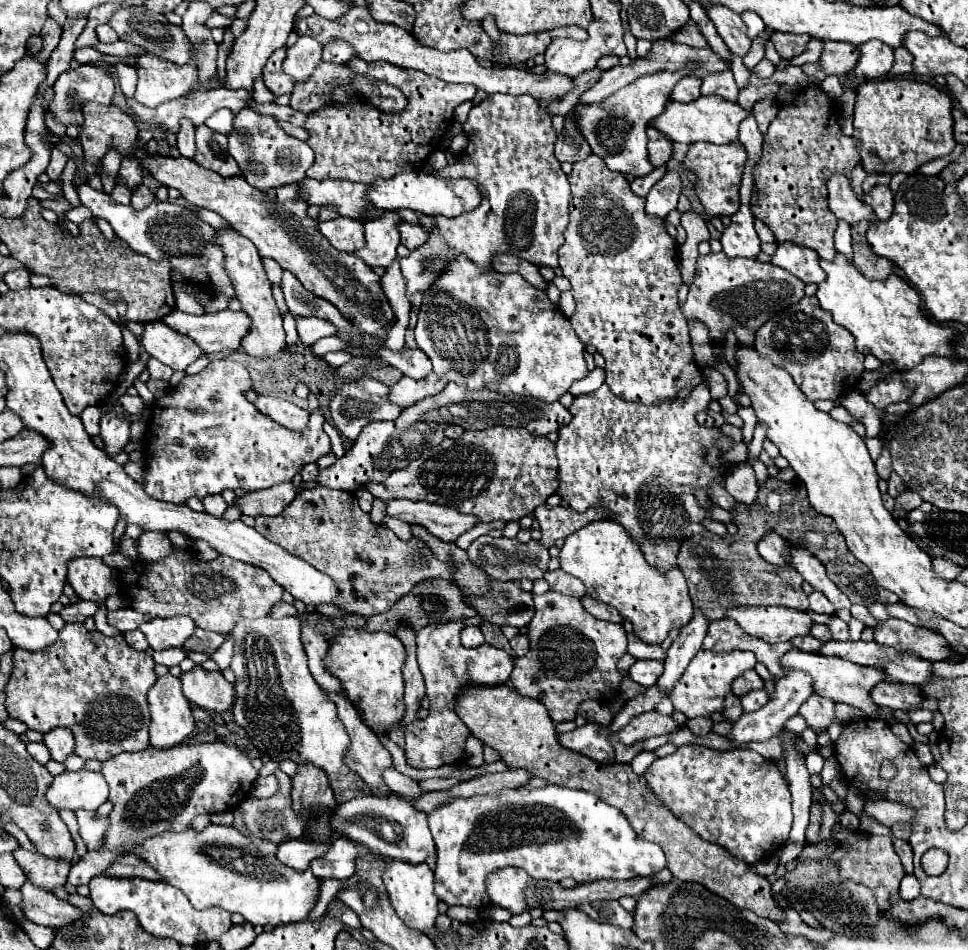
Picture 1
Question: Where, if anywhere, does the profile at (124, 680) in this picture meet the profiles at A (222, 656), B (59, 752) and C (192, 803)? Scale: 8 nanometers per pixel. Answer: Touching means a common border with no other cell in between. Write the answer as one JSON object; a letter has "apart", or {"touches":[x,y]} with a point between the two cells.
{"A":"apart","B":{"touches":[69,729]},"C":{"touches":[126,751]}}

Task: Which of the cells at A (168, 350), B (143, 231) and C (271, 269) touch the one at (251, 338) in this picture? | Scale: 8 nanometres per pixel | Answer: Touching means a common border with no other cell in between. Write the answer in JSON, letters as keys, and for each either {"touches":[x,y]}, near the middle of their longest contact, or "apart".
{"A":"apart","B":{"touches":[222,263]},"C":{"touches":[265,272]}}

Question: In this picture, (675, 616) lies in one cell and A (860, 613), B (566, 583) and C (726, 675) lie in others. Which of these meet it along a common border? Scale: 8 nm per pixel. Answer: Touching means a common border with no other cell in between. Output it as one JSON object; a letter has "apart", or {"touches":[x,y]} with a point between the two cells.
{"A":"apart","B":{"touches":[576,578]},"C":"apart"}

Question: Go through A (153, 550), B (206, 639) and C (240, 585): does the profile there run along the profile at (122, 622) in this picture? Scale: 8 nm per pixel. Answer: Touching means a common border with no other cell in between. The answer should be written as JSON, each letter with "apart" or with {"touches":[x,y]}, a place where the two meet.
{"A":"apart","B":"apart","C":{"touches":[139,612]}}

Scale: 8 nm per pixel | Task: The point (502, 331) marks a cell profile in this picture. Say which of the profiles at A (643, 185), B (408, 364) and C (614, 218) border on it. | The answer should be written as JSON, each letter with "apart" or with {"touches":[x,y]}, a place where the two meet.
{"A":"apart","B":{"touches":[426,356]},"C":{"touches":[576,333]}}

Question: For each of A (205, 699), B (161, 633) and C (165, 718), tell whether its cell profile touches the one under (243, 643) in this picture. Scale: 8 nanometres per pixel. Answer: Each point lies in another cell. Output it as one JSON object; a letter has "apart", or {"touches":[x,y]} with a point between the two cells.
{"A":{"touches":[234,697]},"B":"apart","C":"apart"}

